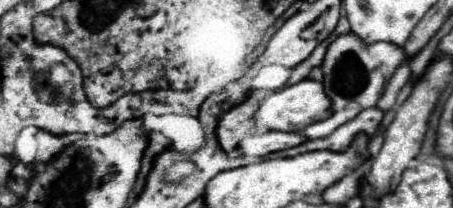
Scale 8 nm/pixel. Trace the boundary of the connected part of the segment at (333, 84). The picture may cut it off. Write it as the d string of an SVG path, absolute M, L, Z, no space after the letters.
M354 33L342 35L338 37L326 53L326 59L322 63L322 71L324 71L324 89L326 95L332 99L332 117L326 121L318 121L312 123L304 129L304 135L308 139L320 139L330 135L338 125L344 125L346 121L354 119L360 111L374 107L386 87L386 83L390 81L390 77L394 75L394 71L398 69L398 65L404 61L404 51L392 43L374 43L374 45L366 45L364 41L360 41Z

